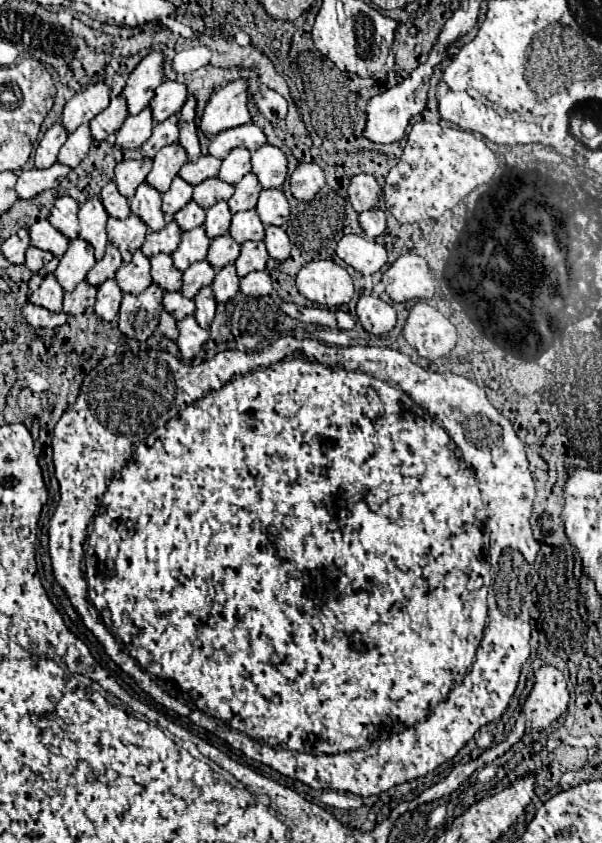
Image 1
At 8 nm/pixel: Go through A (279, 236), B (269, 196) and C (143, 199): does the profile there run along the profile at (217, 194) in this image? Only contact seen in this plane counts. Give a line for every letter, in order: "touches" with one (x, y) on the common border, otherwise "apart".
A: apart
B: apart
C: apart

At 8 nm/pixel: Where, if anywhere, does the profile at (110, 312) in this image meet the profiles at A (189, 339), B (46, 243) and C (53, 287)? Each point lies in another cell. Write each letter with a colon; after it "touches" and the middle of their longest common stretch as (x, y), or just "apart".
A: apart
B: apart
C: apart

